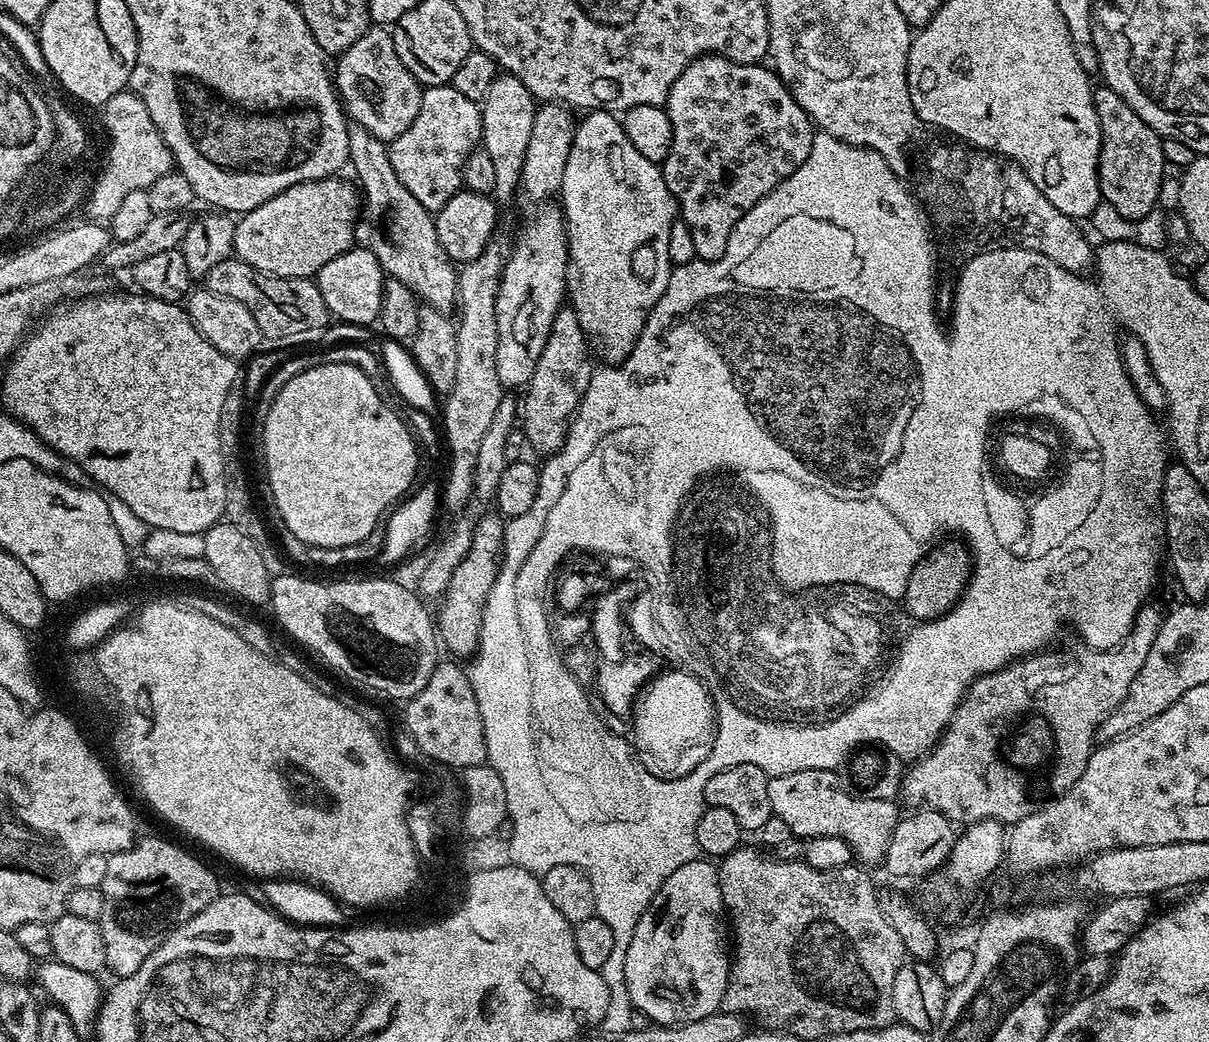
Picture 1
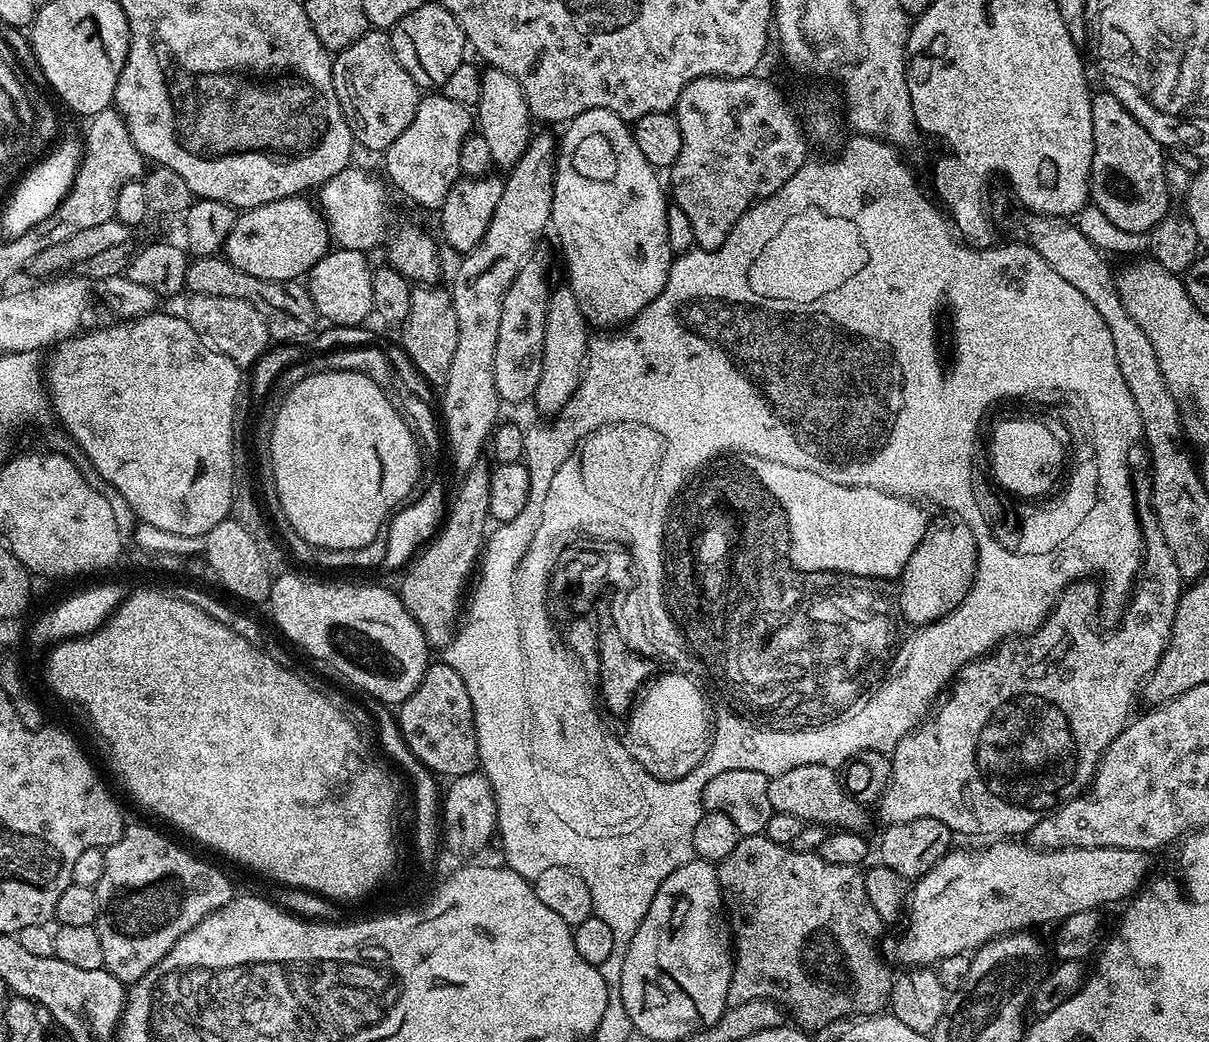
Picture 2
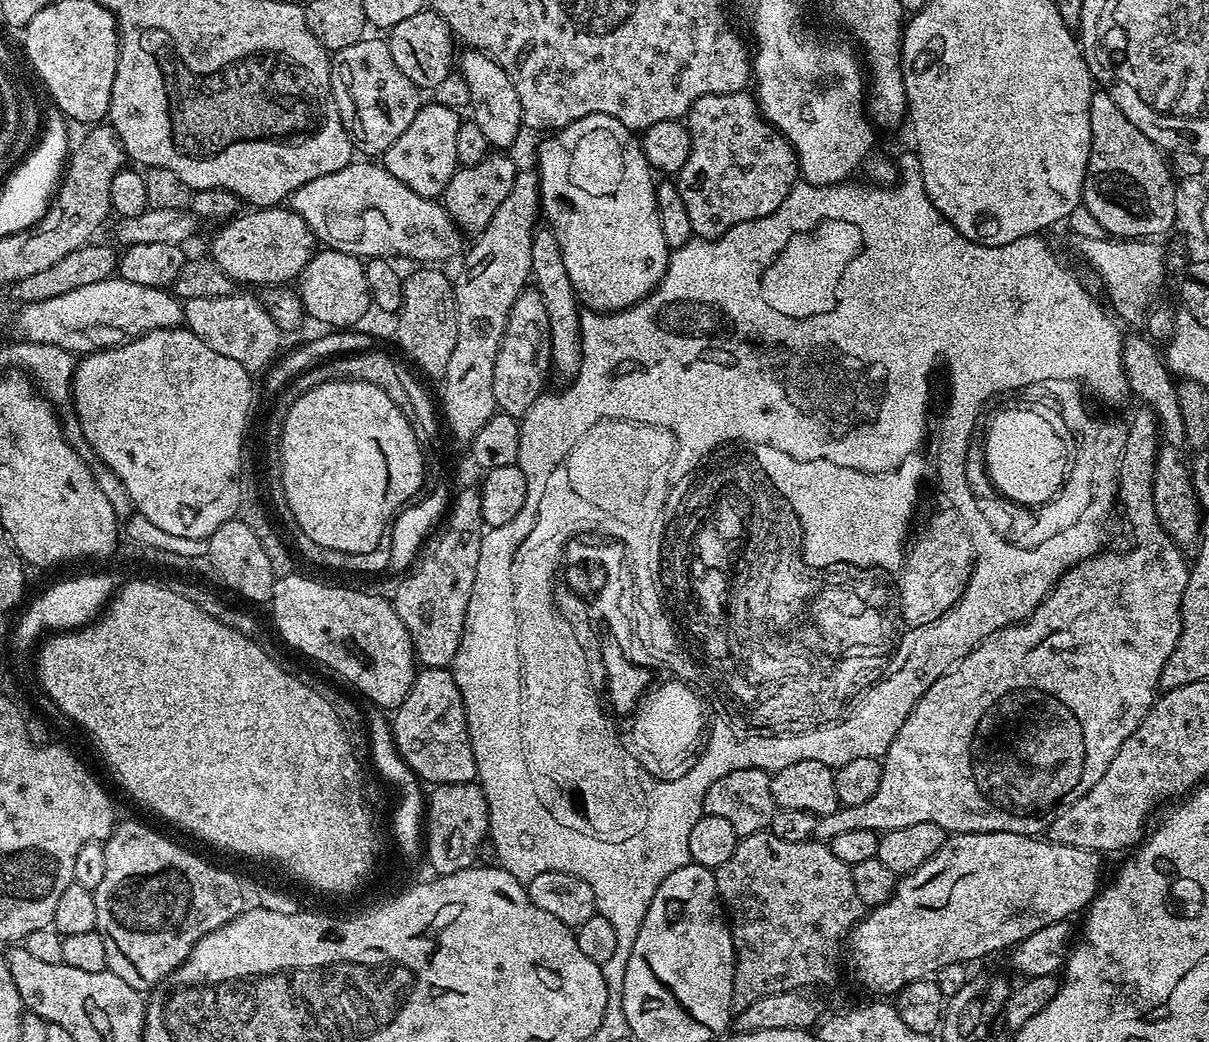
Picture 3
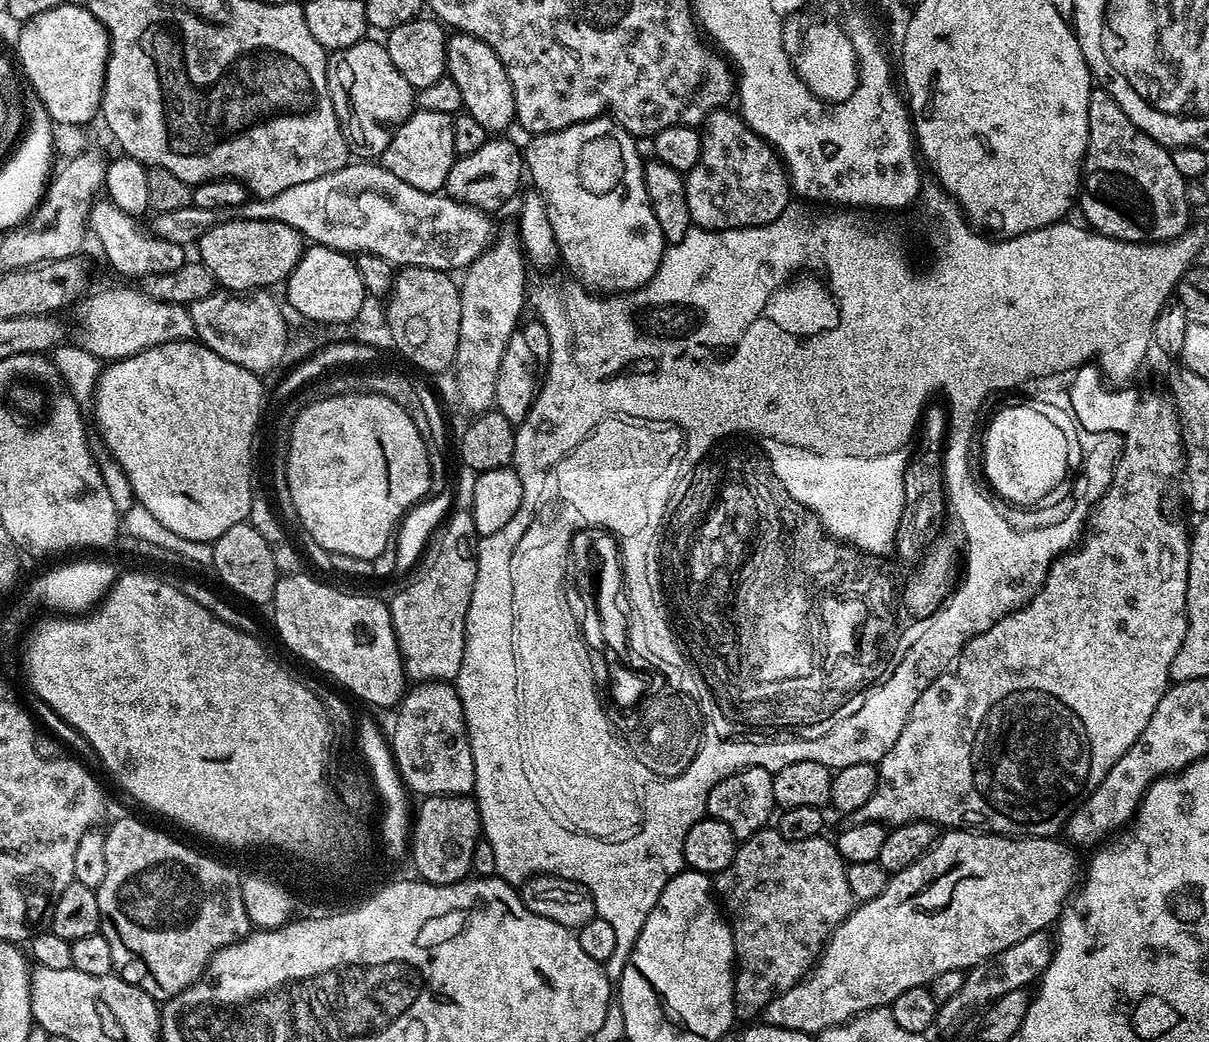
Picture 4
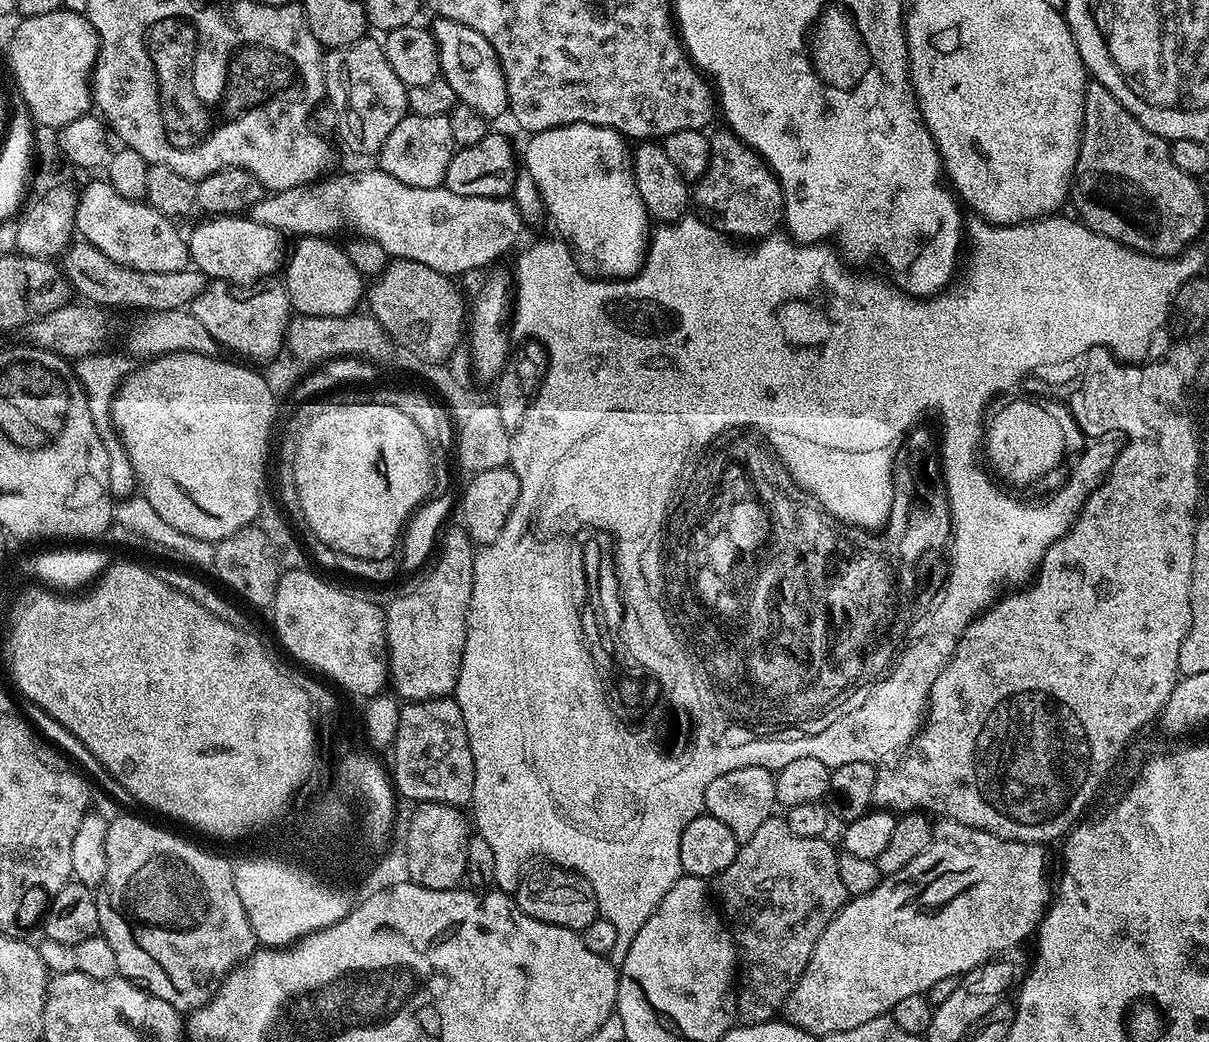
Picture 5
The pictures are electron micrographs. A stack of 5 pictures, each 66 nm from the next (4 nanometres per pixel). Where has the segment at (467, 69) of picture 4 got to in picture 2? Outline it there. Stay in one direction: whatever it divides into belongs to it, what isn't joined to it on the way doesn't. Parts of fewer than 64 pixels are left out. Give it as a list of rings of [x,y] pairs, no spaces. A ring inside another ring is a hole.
[[[489,67],[480,77],[480,101],[474,109],[475,119],[478,121],[478,134],[486,138],[490,146],[490,158],[497,169],[513,168],[522,158],[528,148],[528,142],[533,135],[534,121],[528,113],[526,94],[522,94],[522,86],[510,78],[502,70]]]

